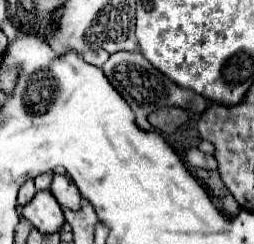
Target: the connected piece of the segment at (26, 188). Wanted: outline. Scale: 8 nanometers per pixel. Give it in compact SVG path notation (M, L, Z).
M28 180L28 182L26 182L22 188L20 188L20 192L18 192L18 204L20 204L20 206L28 204L28 202L34 198L34 194L36 194L34 180Z

